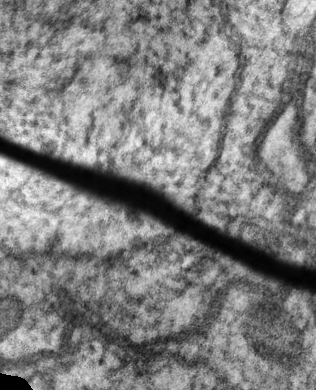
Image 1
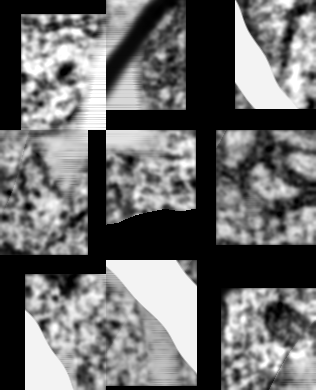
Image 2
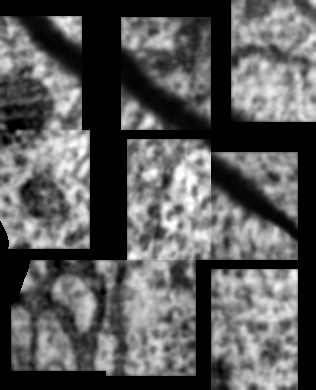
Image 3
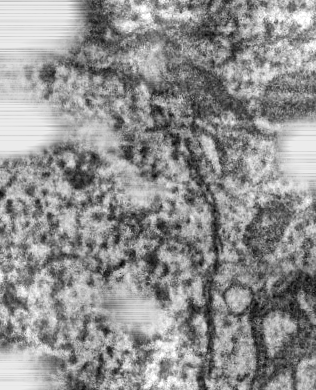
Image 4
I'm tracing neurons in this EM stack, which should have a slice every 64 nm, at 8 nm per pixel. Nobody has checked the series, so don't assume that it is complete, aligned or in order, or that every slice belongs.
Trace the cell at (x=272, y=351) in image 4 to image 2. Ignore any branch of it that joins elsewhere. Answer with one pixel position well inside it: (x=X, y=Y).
(x=268, y=185)

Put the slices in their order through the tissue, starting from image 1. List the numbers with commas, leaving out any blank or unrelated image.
1, 3, 2, 4

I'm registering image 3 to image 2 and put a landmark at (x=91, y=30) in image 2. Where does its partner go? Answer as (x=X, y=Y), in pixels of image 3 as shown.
(x=121, y=317)

